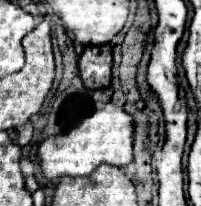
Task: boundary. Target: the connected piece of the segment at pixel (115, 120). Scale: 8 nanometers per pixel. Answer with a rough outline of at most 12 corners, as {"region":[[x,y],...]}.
{"region":[[118,106],[38,144],[48,182],[132,162],[132,118]]}

